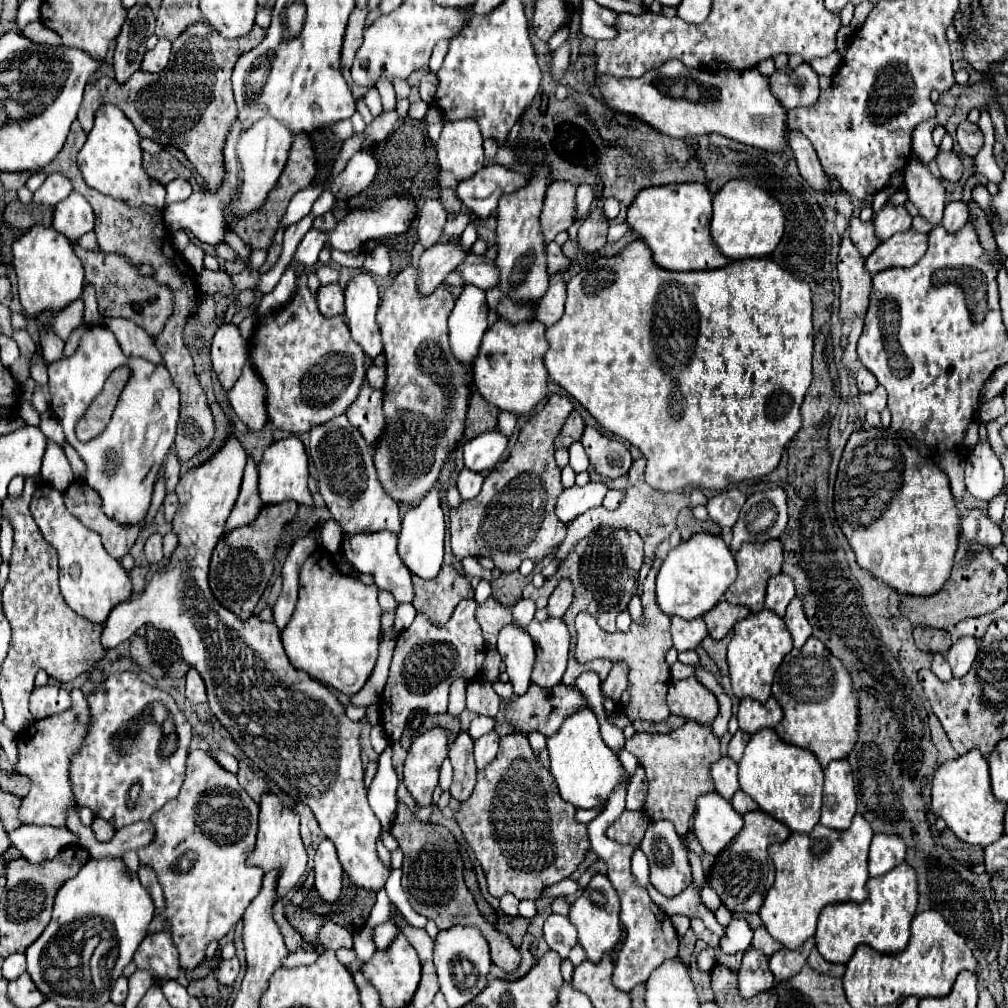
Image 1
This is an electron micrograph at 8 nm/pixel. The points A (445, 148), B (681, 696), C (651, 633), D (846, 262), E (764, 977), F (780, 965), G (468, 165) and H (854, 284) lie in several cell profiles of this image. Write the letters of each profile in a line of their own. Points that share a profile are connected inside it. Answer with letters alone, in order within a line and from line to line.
A G
B
C
D H
E
F

